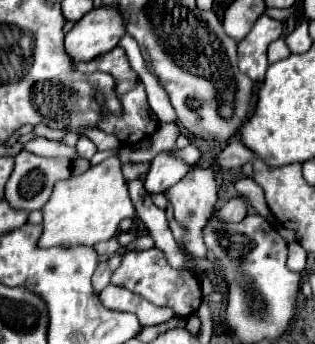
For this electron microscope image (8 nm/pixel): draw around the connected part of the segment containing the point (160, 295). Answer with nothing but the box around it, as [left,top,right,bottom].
[110,249,202,317]

